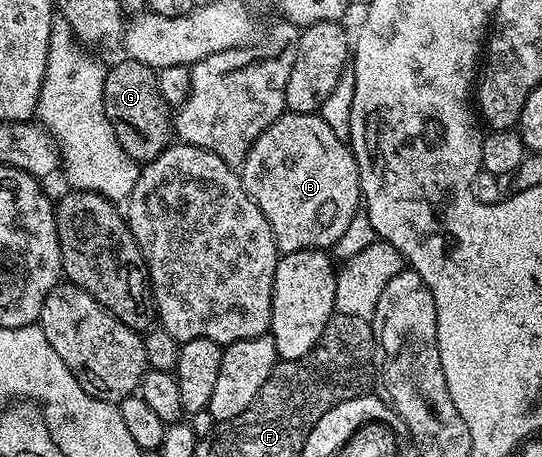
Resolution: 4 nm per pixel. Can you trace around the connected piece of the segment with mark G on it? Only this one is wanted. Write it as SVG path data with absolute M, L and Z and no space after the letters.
M120 58L121 61L114 68L108 70L105 77L105 113L117 133L117 141L121 141L121 149L129 153L129 157L136 163L142 165L153 161L166 147L170 147L173 142L173 111L168 107L165 97L161 97L159 86L157 85L156 68L149 65L141 65L141 61Z

